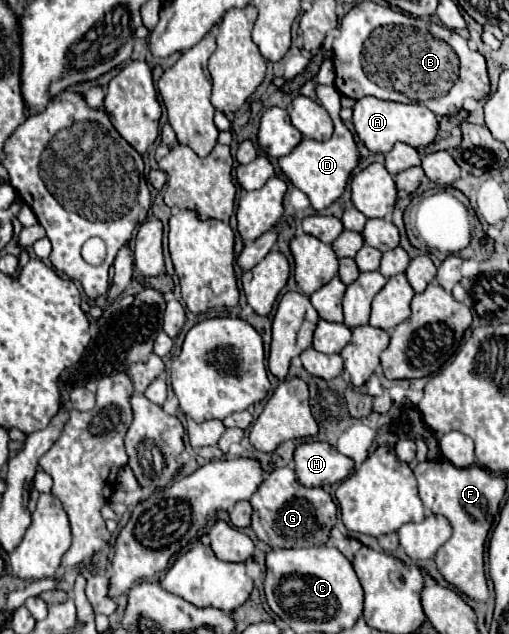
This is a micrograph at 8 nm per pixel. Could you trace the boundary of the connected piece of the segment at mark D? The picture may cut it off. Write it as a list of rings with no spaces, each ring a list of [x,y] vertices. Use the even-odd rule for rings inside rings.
[[[316,83],[316,95],[320,105],[327,110],[334,121],[334,135],[328,141],[314,141],[314,139],[302,139],[294,151],[278,159],[278,165],[282,173],[288,177],[288,181],[300,189],[312,203],[312,209],[320,211],[332,205],[344,191],[348,177],[352,169],[358,165],[358,147],[354,141],[354,135],[346,129],[346,125],[340,119],[341,95],[332,85],[320,85]]]

